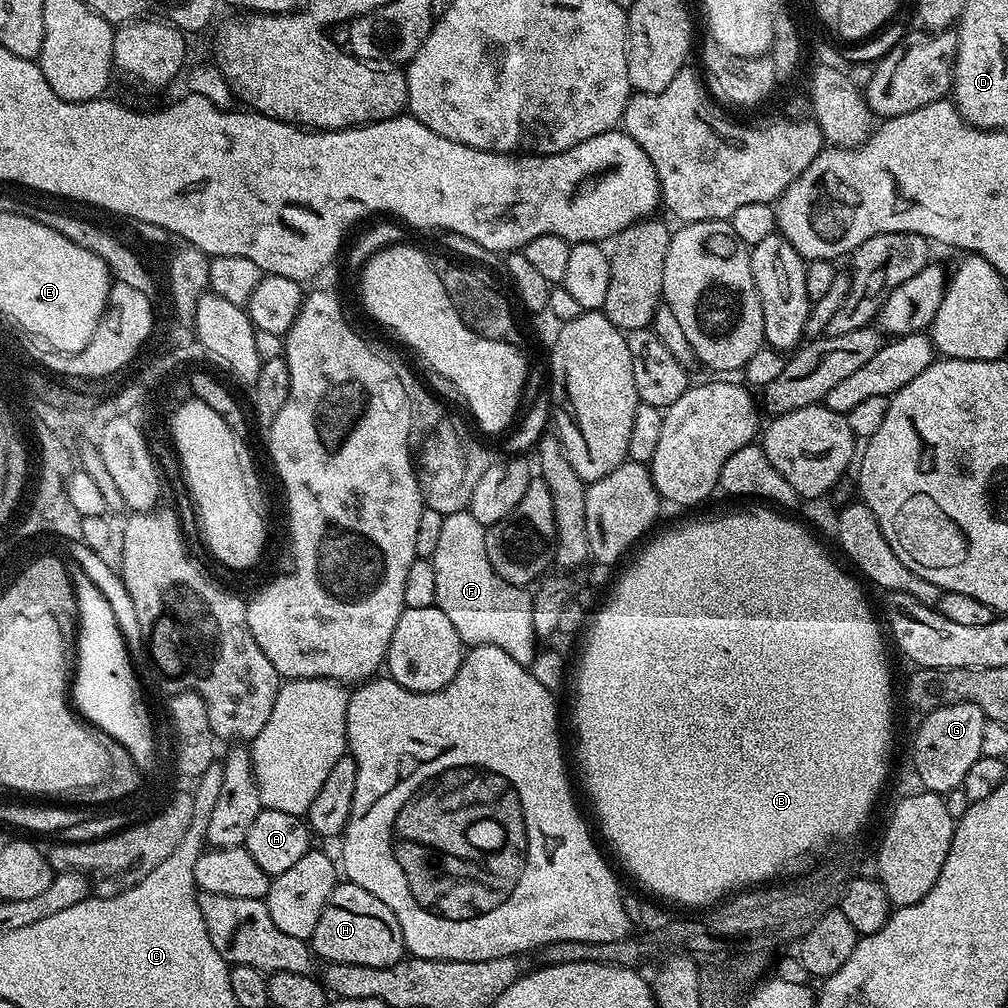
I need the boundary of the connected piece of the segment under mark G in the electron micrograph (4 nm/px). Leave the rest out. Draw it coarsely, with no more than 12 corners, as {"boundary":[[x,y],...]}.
{"boundary":[[953,702],[912,740],[919,787],[961,787],[981,758],[986,717]]}

